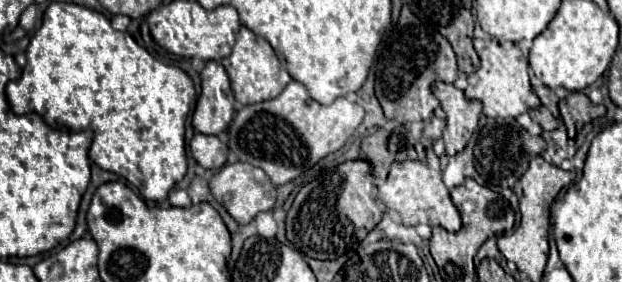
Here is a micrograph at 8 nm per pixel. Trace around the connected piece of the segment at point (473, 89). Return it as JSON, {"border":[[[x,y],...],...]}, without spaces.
{"border":[[[485,37],[473,39],[475,51],[481,59],[481,67],[467,77],[467,99],[479,99],[483,103],[483,115],[487,117],[517,117],[531,107],[539,107],[541,101],[529,85],[529,63],[517,45],[501,45],[499,41]]]}

